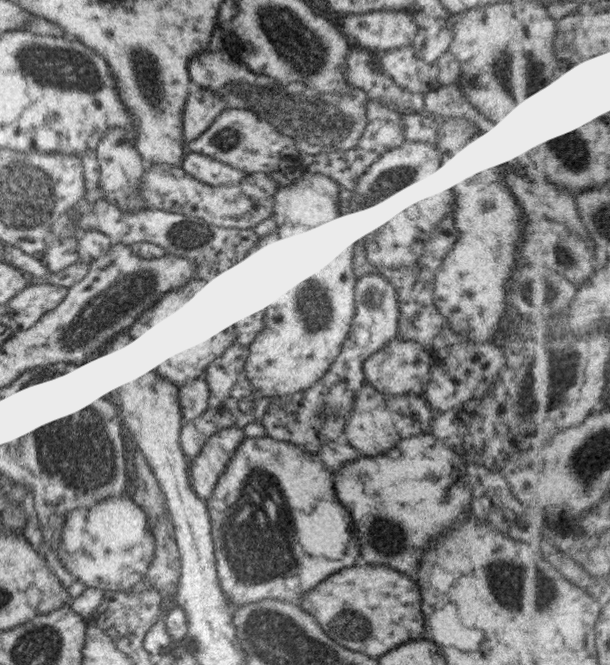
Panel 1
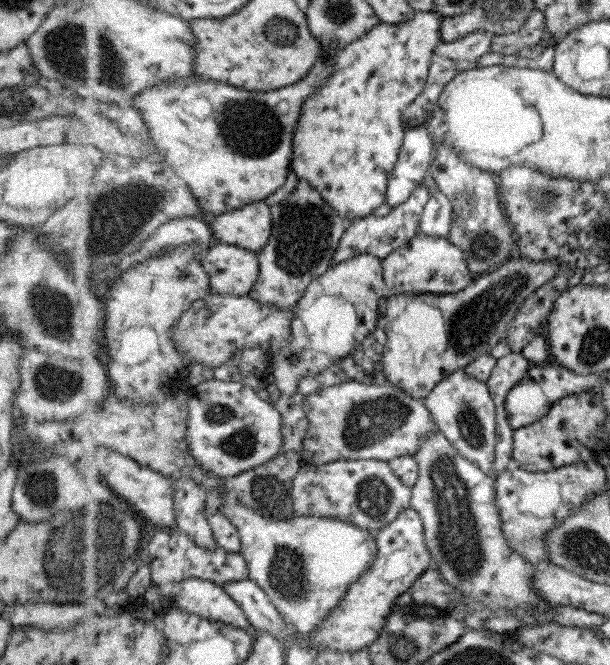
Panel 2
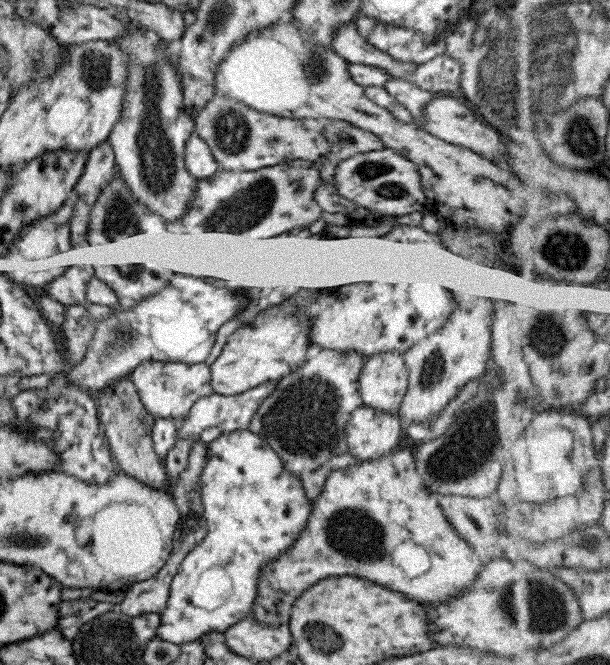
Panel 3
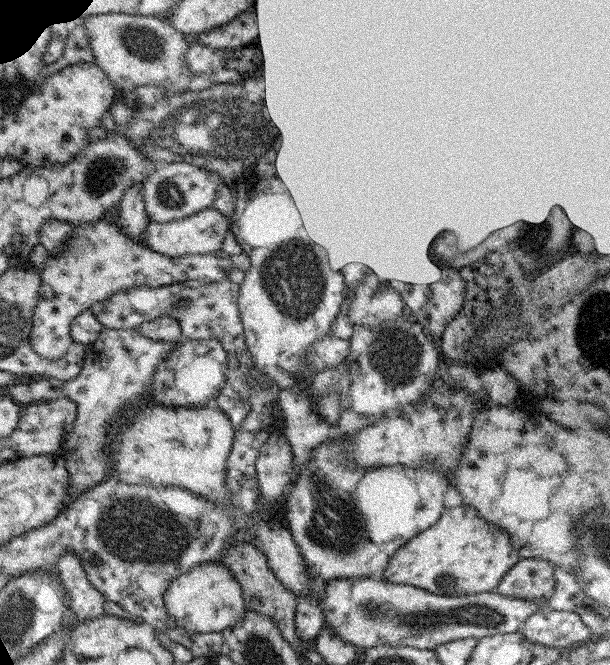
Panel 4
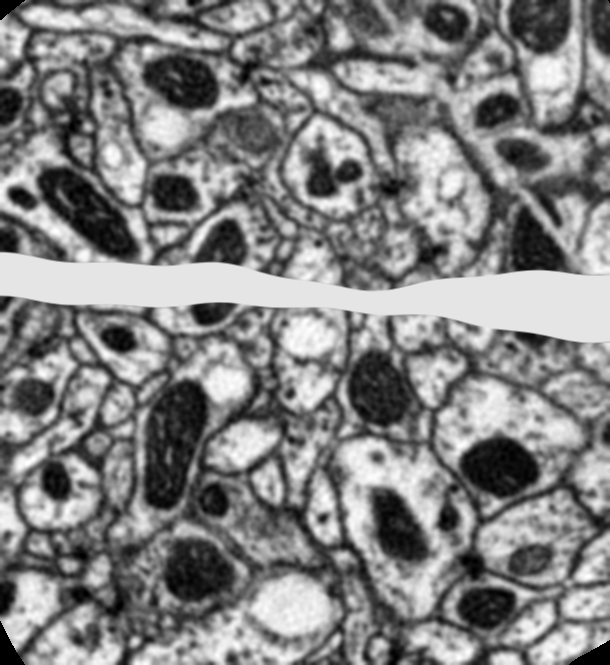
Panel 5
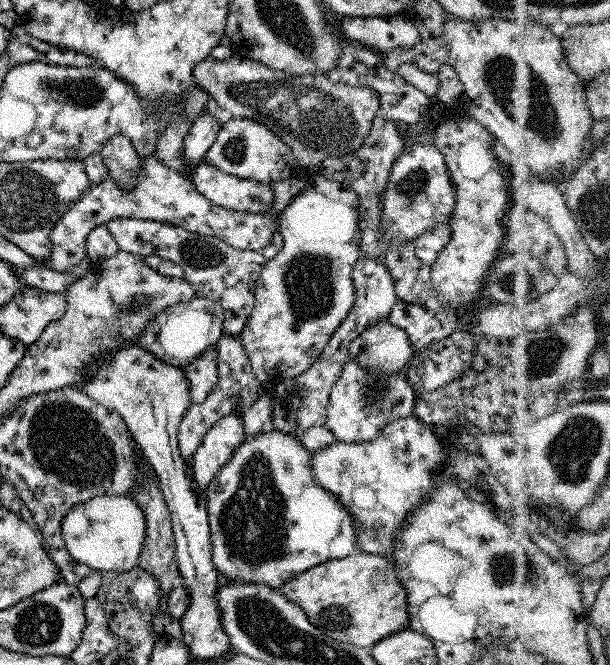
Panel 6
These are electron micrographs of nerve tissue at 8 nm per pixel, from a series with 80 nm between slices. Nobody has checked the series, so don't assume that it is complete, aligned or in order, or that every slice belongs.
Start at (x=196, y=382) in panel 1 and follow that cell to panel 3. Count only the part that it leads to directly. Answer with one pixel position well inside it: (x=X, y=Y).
(x=164, y=432)

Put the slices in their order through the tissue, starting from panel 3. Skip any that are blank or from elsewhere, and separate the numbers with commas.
3, 2, 5, 1, 6, 4

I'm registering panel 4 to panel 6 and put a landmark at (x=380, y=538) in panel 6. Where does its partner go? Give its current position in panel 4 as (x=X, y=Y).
(x=457, y=489)

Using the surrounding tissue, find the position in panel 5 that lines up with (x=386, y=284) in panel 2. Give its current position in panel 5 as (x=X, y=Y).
(x=275, y=403)

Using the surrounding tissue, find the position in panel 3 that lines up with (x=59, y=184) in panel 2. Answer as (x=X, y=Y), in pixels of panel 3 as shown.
(x=529, y=453)

